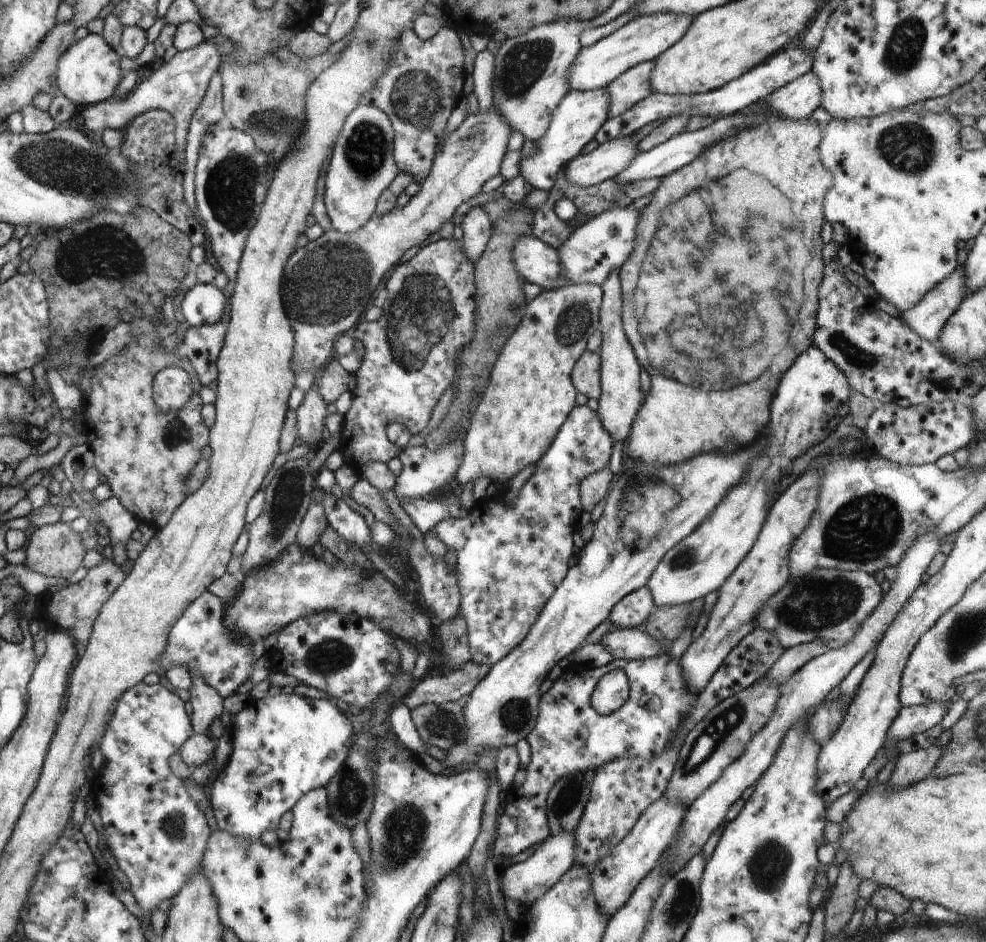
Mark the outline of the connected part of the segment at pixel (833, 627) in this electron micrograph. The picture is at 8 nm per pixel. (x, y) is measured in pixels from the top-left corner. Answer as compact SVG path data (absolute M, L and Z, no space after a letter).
M816 569L803 577L791 576L785 588L763 605L756 627L774 632L785 650L814 639L820 639L828 649L840 649L853 640L882 599L875 576L864 571Z

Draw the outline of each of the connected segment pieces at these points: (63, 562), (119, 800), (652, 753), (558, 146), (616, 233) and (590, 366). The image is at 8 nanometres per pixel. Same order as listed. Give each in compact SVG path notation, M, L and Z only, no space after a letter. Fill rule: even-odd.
M62 521L36 528L25 551L26 568L64 579L82 564L86 553L80 534Z
M142 682L134 685L118 700L101 746L105 764L101 782L95 790L96 803L106 835L106 847L128 877L130 891L136 902L148 914L156 910L162 900L173 899L185 882L189 881L196 871L200 871L210 836L204 814L188 796L184 784L168 768L170 756L179 752L185 741L193 735L193 726L190 726L190 718L184 708L184 702L160 683L146 685Z
M669 650L644 660L612 659L610 663L601 667L578 664L564 668L552 687L541 696L537 726L527 737L531 746L532 758L527 768L526 782L534 784L534 820L518 820L518 818L500 820L500 817L497 818L496 839L492 846L492 852L494 852L492 860L497 871L510 866L508 858L512 854L524 851L534 844L540 844L551 836L546 805L548 793L555 782L573 775L591 776L602 765L622 757L630 757L630 760L632 757L640 757L644 762L652 762L672 746L671 743L681 725L693 712L699 695L695 695L695 692L687 687L687 680L682 672L679 660L672 658ZM616 669L622 669L626 673L629 682L628 698L612 714L600 714L593 709L591 702L593 691L601 686L602 678L607 672Z
M606 88L568 90L567 96L554 112L554 118L545 137L536 142L538 149L534 156L521 160L520 175L524 177L526 184L535 189L552 189L562 168L574 157L580 156L582 148L596 137L601 126L610 118L610 112L611 96Z
M628 206L614 207L597 217L592 217L585 224L576 228L569 240L556 249L561 258L563 273L569 282L602 286L613 271L622 270L622 266L636 248L640 220L641 212L639 210L632 210Z
M588 348L576 361L572 372L573 385L589 399L601 397L601 357Z

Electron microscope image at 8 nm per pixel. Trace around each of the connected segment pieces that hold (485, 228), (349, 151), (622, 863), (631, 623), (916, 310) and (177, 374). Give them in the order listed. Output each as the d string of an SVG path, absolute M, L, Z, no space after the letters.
M476 205L464 215L461 226L465 251L475 264L490 240L493 222L486 209L482 205Z
M358 105L354 118L346 123L346 134L341 134L333 157L327 166L324 202L332 228L350 234L365 225L375 213L380 194L392 184L399 173L393 145L396 131L389 115L374 105Z
M663 796L653 802L635 822L634 828L597 864L591 878L593 895L599 910L606 917L616 915L626 904L641 882L652 872L666 852L669 844L677 837L676 832L685 820L686 807L668 802Z
M647 584L633 593L627 593L617 602L609 617L610 623L619 629L640 629L651 616L654 605L656 604Z
M956 267L948 278L929 290L918 304L898 313L914 332L923 339L936 343L944 323L954 314L967 295L965 272Z
M168 366L155 374L153 397L161 411L177 411L182 408L192 391L189 374L178 366Z

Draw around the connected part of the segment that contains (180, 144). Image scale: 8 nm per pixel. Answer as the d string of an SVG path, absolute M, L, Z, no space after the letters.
M206 38L198 46L194 48L178 51L177 54L169 62L165 62L158 70L154 71L152 76L146 78L144 82L138 85L136 90L130 92L125 99L111 100L110 102L99 102L90 106L85 106L82 112L84 118L84 128L90 135L93 130L106 129L126 129L129 120L137 117L138 114L146 112L148 109L160 109L163 112L173 116L177 134L175 136L176 152L178 157L185 160L185 142L189 129L190 117L194 114L194 110L202 101L207 91L208 83L212 75L217 72L219 63L223 57L218 52L218 47L214 41Z

